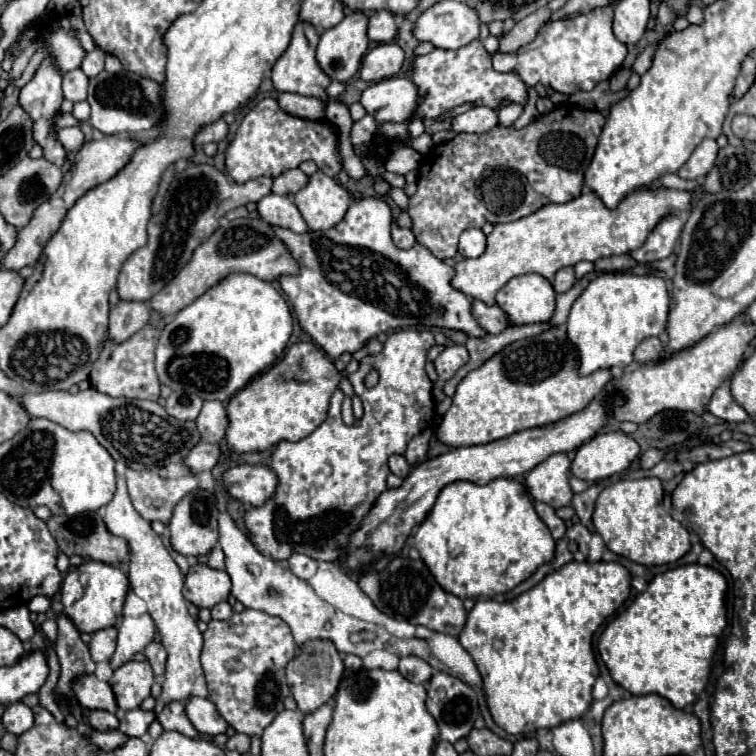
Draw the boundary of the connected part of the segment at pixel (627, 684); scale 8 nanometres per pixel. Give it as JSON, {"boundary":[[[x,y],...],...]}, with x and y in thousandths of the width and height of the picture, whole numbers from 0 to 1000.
{"boundary":[[[914,745],[869,761],[792,840],[790,858],[811,901],[837,919],[869,917],[896,938],[914,933],[938,901],[943,864],[962,827],[959,784],[962,766],[935,747]]]}

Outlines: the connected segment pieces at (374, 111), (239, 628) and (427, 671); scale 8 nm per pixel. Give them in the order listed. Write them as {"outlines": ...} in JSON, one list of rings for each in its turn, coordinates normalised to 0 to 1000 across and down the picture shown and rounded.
{"outlines":[[[[538,102],[507,104],[485,115],[478,126],[478,139],[485,152],[496,155],[504,168],[509,163],[536,163],[546,157],[554,136],[554,115]]],[[[324,806],[319,811],[308,811],[300,821],[276,821],[269,845],[266,880],[274,898],[276,927],[284,930],[290,946],[313,970],[343,975],[377,938],[374,925],[382,919],[377,882],[388,872],[393,856],[382,827],[348,808]]],[[[533,869],[528,874],[528,885],[525,885],[536,898],[541,898],[544,903],[562,903],[570,898],[573,893],[573,882],[554,872],[554,869]]]]}

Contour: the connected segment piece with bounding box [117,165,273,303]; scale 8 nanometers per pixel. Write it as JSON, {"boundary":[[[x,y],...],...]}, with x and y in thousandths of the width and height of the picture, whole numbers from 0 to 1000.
{"boundary":[[[253,218],[250,224],[234,229],[229,245],[226,245],[226,263],[224,276],[216,276],[210,284],[205,284],[197,295],[197,319],[192,327],[181,329],[163,351],[157,361],[157,396],[163,398],[187,398],[197,401],[205,388],[210,388],[218,377],[224,377],[237,356],[247,351],[253,343],[253,335],[279,313],[279,308],[287,303],[290,290],[319,271],[327,271],[329,266],[343,266],[351,258],[358,255],[361,234],[343,234],[337,239],[327,239],[321,245],[308,242],[303,234],[298,234],[292,226],[287,226],[282,218]]]}

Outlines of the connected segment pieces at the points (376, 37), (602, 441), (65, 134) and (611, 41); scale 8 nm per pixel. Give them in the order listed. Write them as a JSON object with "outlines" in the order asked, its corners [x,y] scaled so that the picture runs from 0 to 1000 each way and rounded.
{"outlines":[[[[496,15],[488,20],[485,49],[493,57],[517,57],[525,44],[522,20],[515,15]]],[[[821,570],[790,573],[771,586],[755,612],[755,626],[763,634],[787,639],[808,628],[824,626],[845,604],[845,589],[840,581]]],[[[86,168],[86,171],[78,171],[78,187],[86,194],[86,200],[99,202],[110,192],[110,176],[104,168]]],[[[792,9],[774,20],[766,20],[753,28],[726,28],[710,46],[710,52],[684,70],[668,73],[663,67],[652,75],[655,94],[684,94],[684,99],[697,112],[718,110],[731,120],[758,126],[761,120],[782,120],[792,107],[806,104],[821,86],[829,73],[829,62],[816,54],[808,38],[811,9]]]]}

